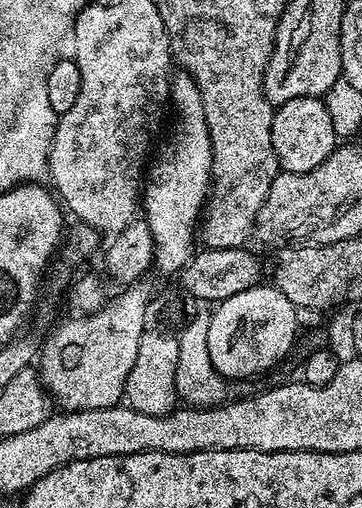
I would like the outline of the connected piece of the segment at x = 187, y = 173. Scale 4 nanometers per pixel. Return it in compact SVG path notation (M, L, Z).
M177 72L171 83L170 109L173 114L176 112L176 118L172 121L168 142L161 147L160 154L158 149L154 160L147 166L146 180L142 185L142 220L148 224L156 244L155 268L176 275L194 256L192 236L195 233L197 236L198 222L206 208L212 184L212 144L202 95L192 76Z

